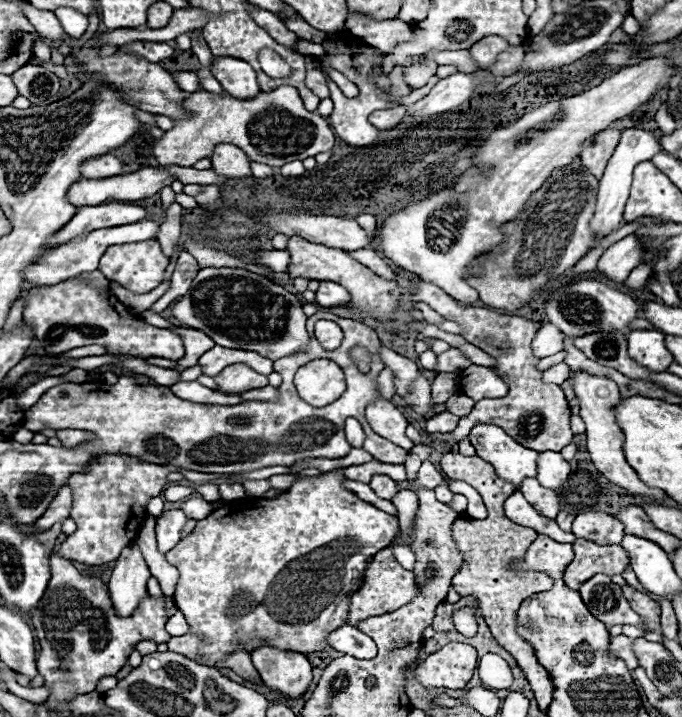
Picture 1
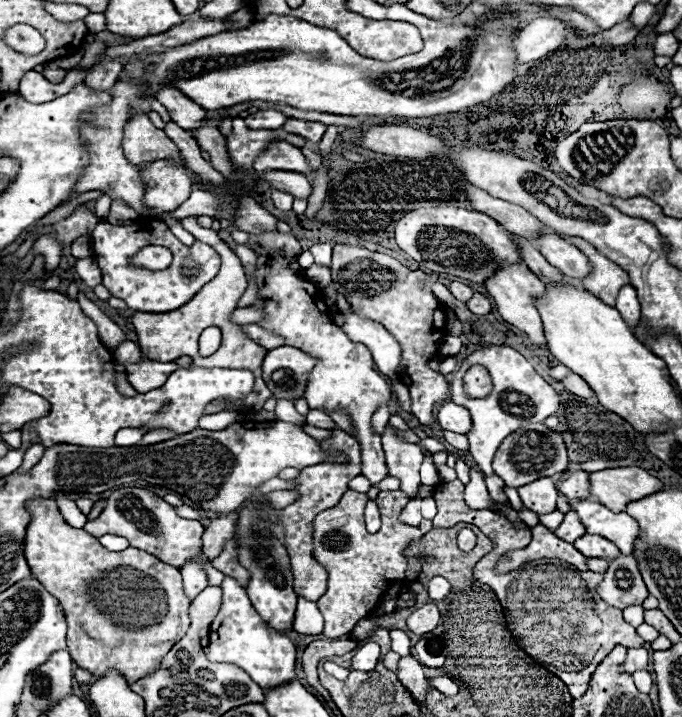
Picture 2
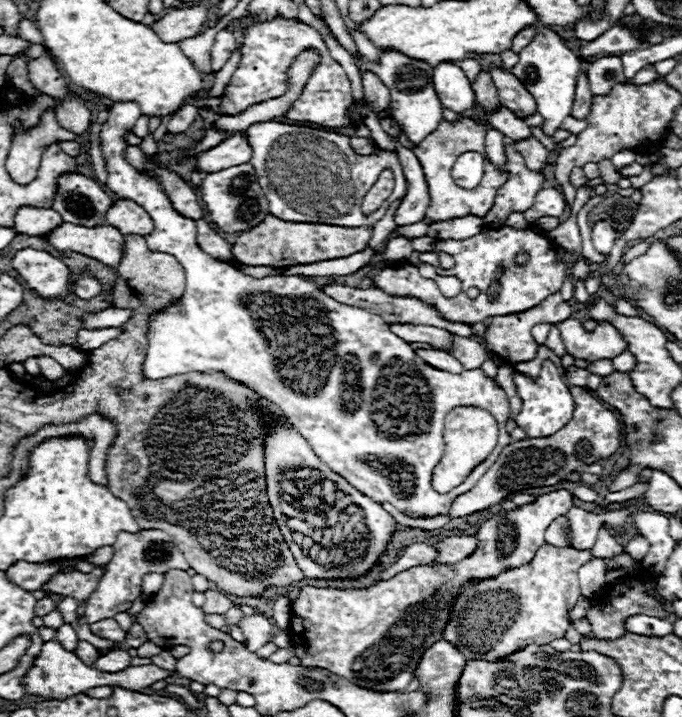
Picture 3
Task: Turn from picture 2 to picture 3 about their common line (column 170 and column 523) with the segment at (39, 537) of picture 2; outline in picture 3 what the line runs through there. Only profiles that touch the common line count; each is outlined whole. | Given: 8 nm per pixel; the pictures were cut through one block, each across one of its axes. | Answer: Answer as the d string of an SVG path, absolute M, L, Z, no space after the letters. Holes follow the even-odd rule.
M544 544L530 564L468 588L452 606L452 620L444 630L444 640L454 642L466 658L494 660L524 648L524 644L550 644L562 638L570 626L570 610L582 596L578 568L592 558L592 550Z

